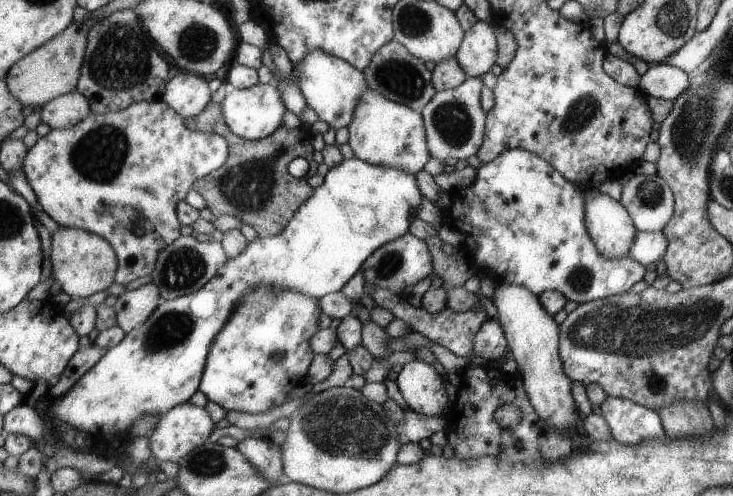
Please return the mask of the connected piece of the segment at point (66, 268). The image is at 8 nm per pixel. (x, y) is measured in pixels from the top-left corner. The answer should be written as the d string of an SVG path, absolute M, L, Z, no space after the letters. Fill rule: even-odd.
M61 227L52 237L52 274L72 298L90 298L116 282L118 255L115 246L107 238L70 227Z

